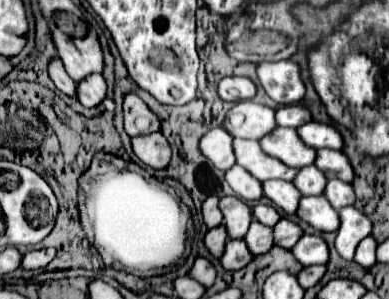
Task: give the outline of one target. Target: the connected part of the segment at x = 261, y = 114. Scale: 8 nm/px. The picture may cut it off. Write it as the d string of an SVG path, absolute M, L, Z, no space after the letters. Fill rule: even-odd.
M252 100L238 102L224 122L224 128L234 138L250 138L260 140L264 134L270 134L276 128L276 110L264 104L256 104Z

